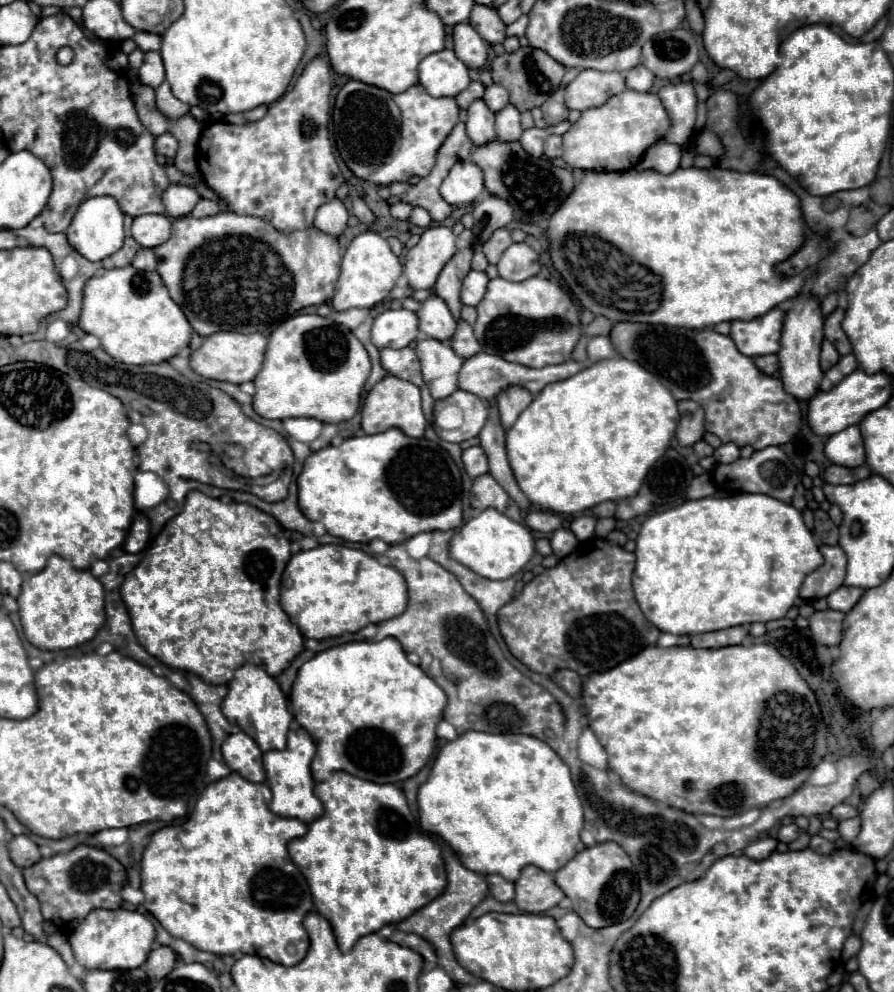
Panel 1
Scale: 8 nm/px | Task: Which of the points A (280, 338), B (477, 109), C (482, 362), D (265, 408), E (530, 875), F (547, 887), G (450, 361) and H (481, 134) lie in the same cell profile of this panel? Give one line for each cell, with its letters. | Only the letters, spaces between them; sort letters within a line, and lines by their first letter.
A D
B H
C
E F
G

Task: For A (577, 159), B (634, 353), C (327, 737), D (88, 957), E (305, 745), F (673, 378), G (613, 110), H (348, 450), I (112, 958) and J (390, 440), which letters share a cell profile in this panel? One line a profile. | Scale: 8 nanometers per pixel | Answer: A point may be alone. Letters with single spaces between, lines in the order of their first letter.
A G
B F
C
D I
E
H J

